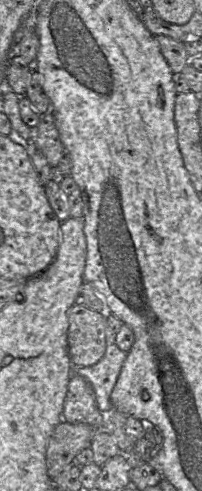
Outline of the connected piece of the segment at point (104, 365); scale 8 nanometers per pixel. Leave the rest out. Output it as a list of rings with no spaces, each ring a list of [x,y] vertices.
[[[107,324],[104,356],[92,366],[73,367],[72,364],[72,372],[91,384],[100,411],[114,409],[111,393],[127,357],[127,353],[117,346],[115,337],[116,333]]]

